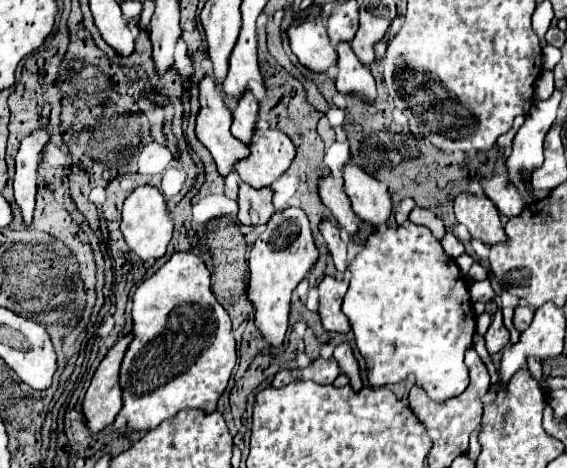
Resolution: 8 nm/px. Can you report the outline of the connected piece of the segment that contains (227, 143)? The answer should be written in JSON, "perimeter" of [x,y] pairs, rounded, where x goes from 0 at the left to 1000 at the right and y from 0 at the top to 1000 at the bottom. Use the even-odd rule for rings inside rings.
{"perimeter":[[[363,160],[353,173],[353,224],[356,224],[356,237],[349,241],[349,254],[346,254],[346,288],[360,306],[360,314],[374,327],[388,374],[399,378],[413,365],[413,348],[420,348],[420,340],[430,340],[441,327],[441,318],[430,306],[420,306],[420,297],[413,297],[413,288],[406,288],[409,237],[399,229],[395,199],[381,186],[381,177],[370,160]]]}

